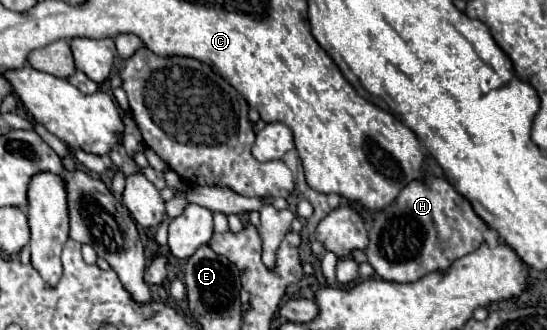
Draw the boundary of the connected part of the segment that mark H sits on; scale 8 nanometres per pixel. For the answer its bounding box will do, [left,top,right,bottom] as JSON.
[366,175,488,283]

